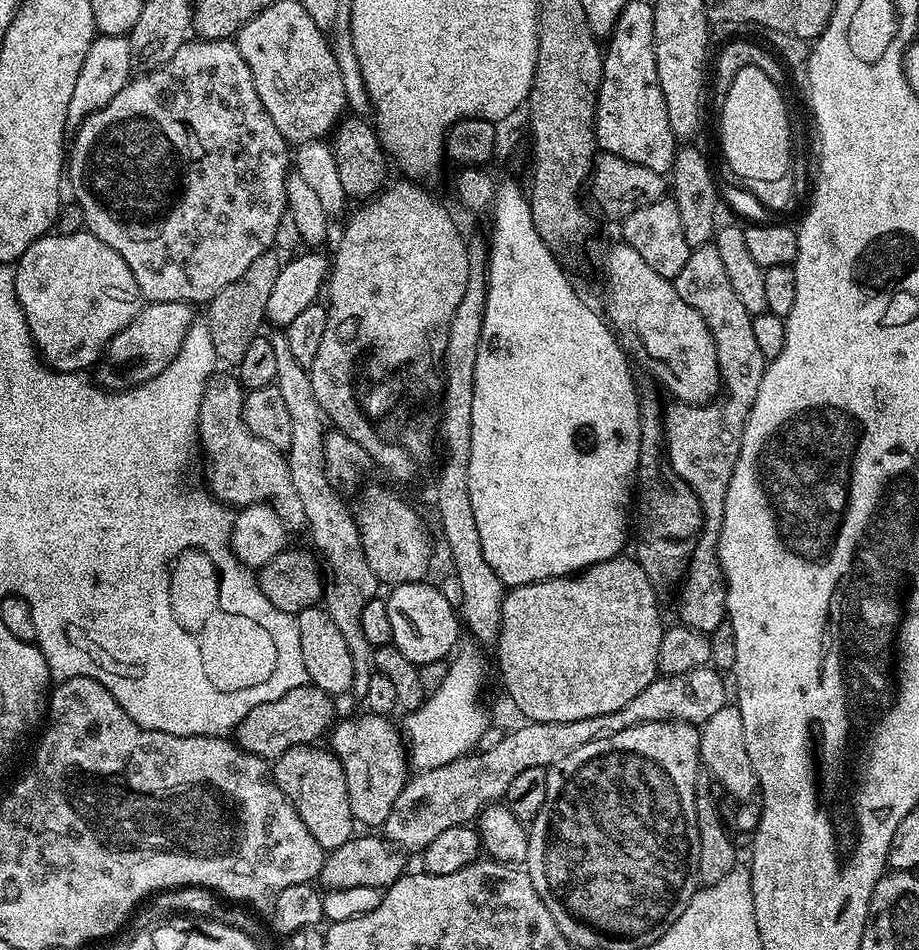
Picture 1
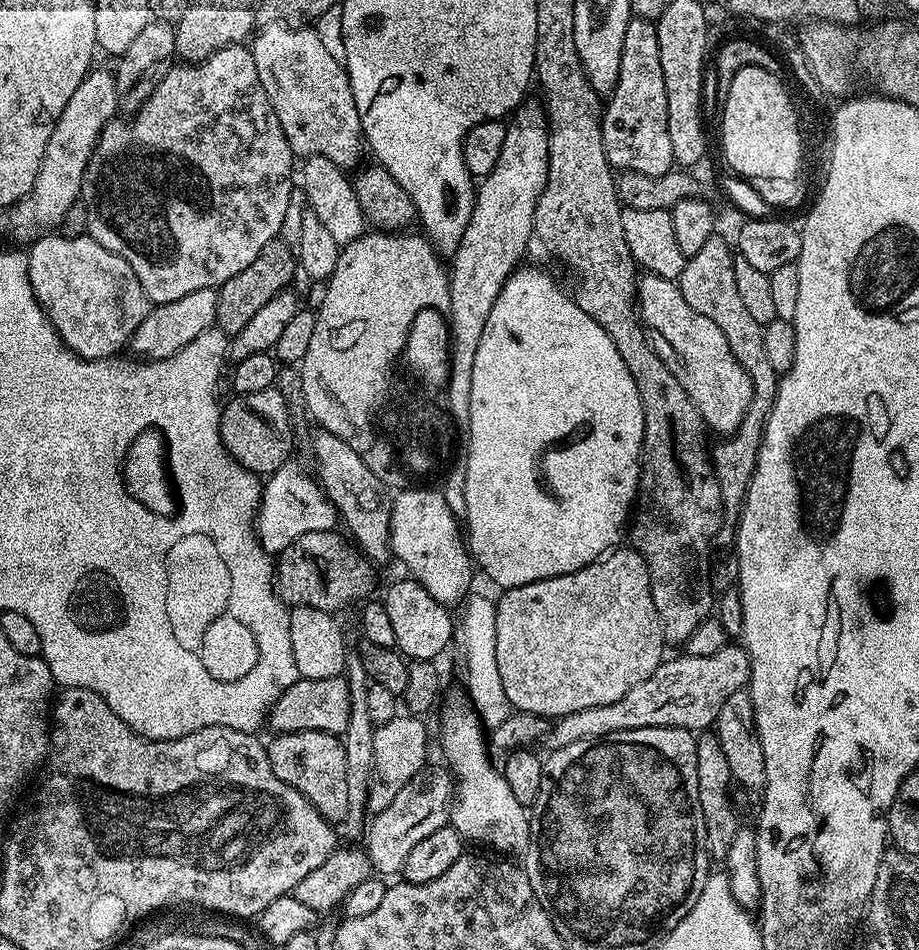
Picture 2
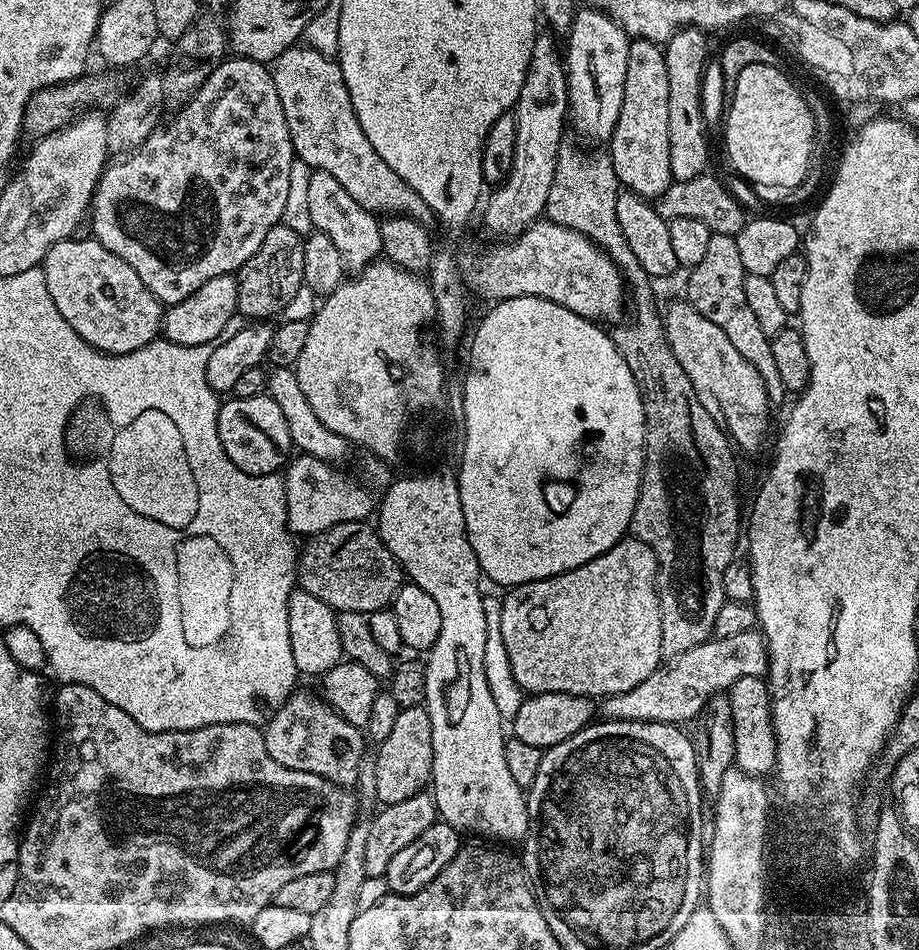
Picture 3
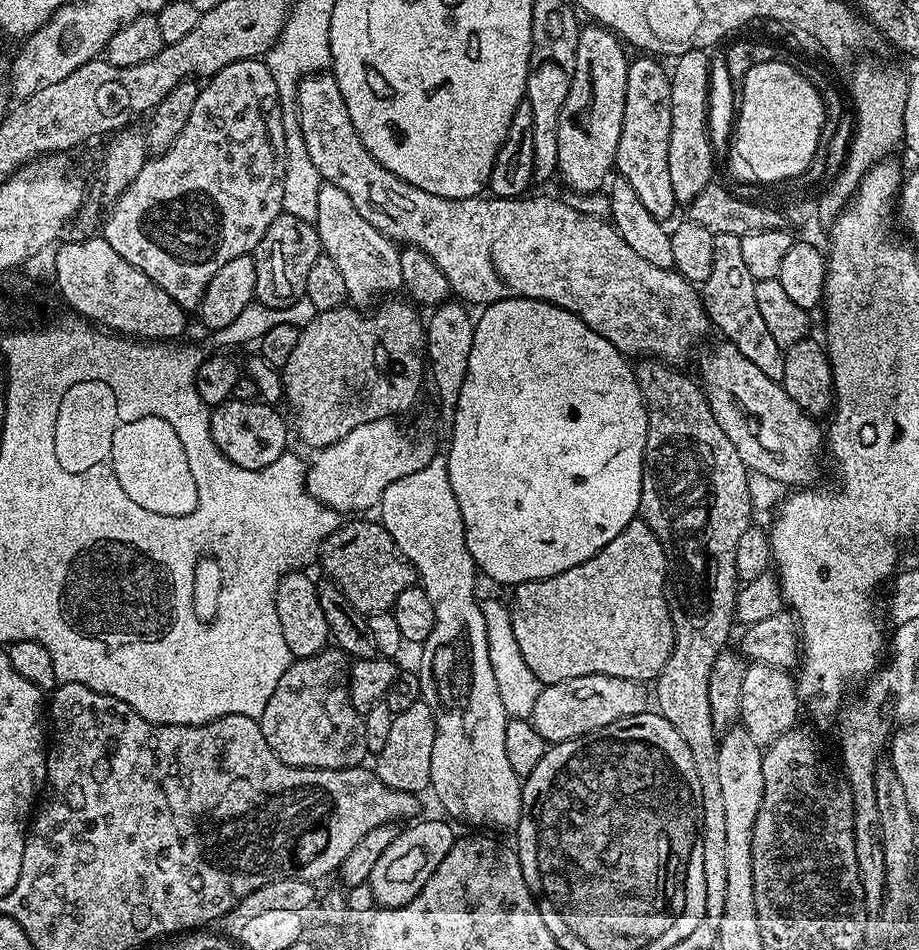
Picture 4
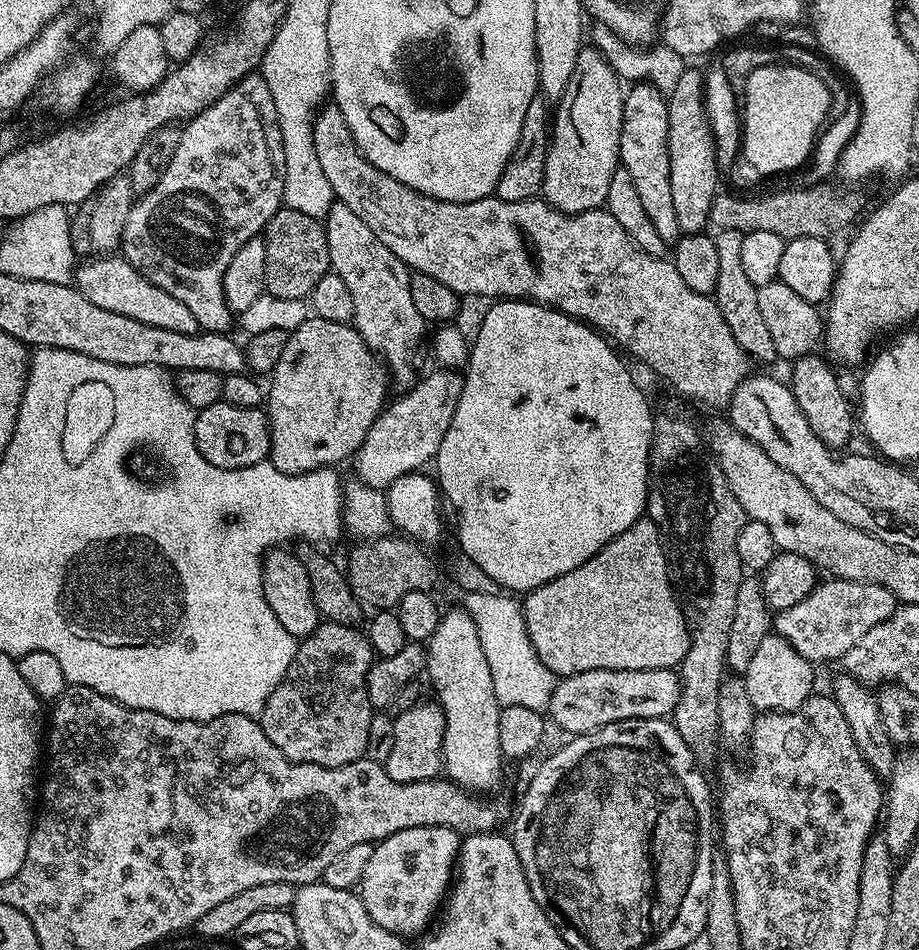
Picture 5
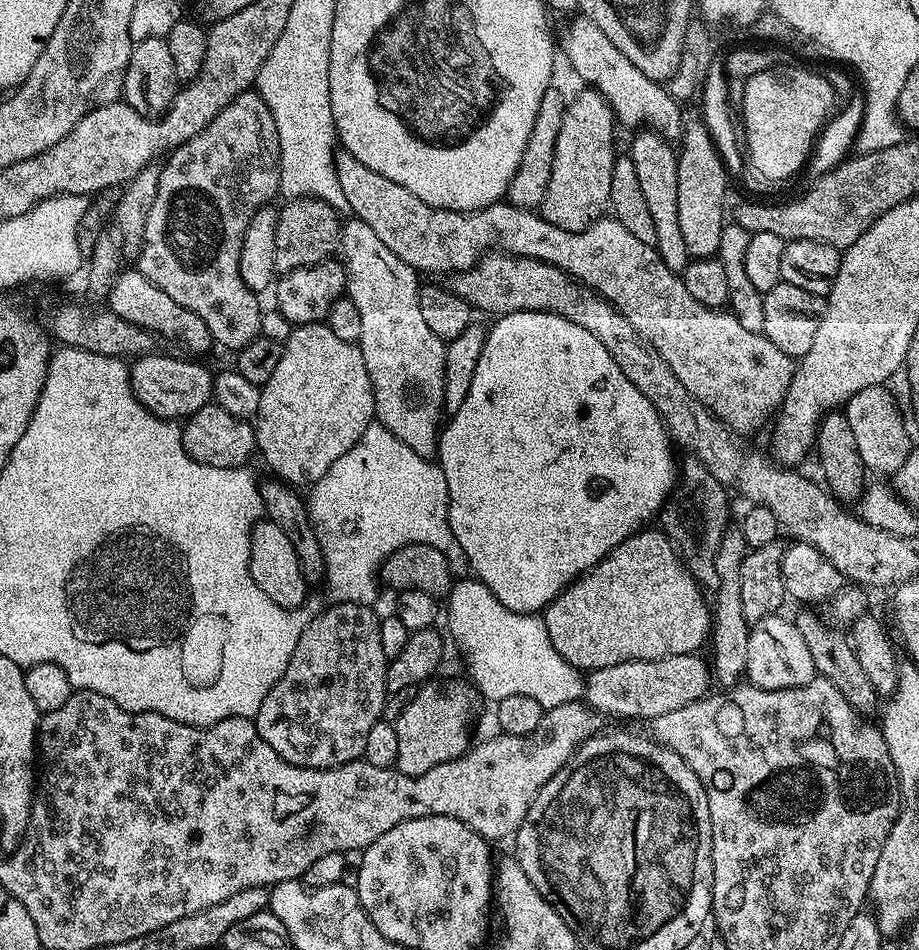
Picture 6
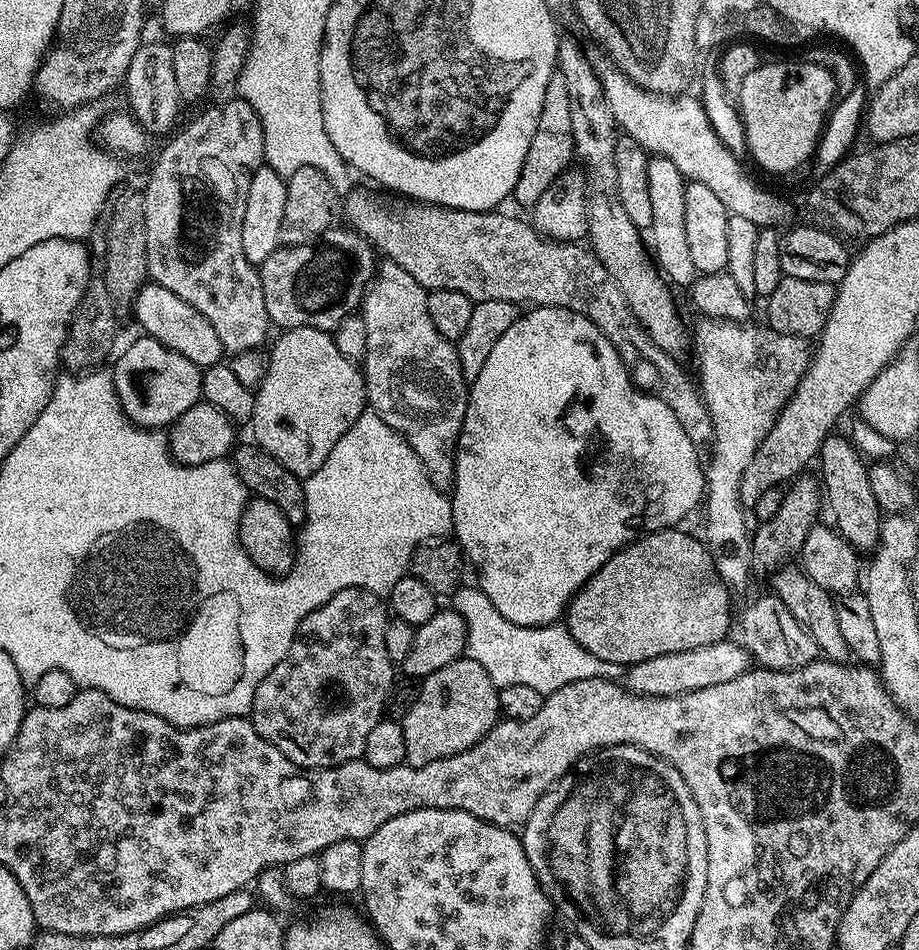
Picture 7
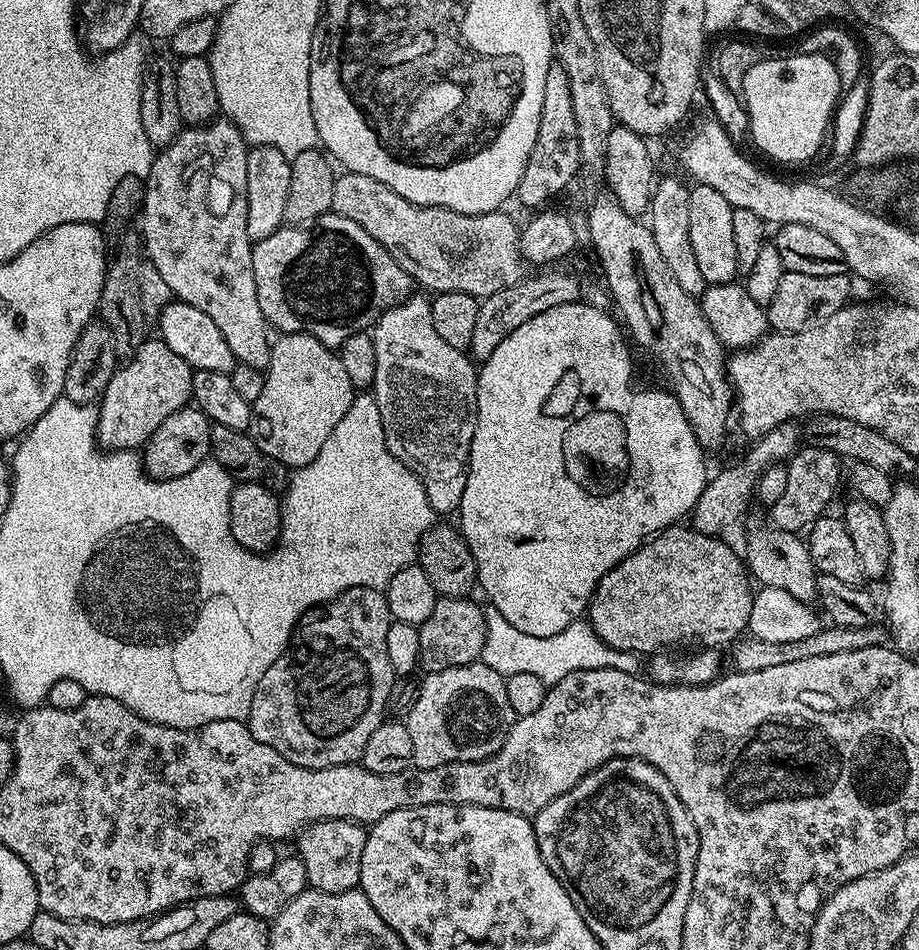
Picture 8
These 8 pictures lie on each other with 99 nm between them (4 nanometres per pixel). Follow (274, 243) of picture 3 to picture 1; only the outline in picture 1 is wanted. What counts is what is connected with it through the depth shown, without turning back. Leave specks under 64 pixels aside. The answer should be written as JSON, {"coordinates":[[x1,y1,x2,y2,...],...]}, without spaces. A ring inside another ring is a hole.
{"coordinates":[[275,251,258,254,258,258,250,262,250,267,246,269,246,274,242,274,242,278,230,282,226,290,218,290,218,294,208,301,206,319,214,342,214,354,221,365,239,366,250,342,254,342,254,338,263,329,260,327,265,327,266,302,270,302,270,290,278,278,281,263,281,257]]}

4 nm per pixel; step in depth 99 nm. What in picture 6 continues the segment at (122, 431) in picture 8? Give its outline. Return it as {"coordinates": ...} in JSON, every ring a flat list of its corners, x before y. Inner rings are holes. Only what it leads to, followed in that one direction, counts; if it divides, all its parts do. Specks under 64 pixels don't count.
{"coordinates":[[153,350,131,361,130,375,132,392,138,402,164,420,190,417,202,410,202,406,213,403,213,369,203,368,192,360,183,360,180,356,163,356,160,350]]}

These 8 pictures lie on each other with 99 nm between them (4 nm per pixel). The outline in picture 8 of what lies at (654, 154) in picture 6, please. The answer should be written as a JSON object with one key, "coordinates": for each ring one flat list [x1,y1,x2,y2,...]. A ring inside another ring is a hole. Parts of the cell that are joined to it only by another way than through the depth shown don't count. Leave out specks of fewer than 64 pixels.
{"coordinates":[[664,176,655,181,652,189,652,202,646,213,646,223,654,234,654,243,662,253,674,282,686,290,686,294,699,297,706,287,702,278,698,261,694,255,694,249,690,242,690,194,689,185,683,184,674,176]]}

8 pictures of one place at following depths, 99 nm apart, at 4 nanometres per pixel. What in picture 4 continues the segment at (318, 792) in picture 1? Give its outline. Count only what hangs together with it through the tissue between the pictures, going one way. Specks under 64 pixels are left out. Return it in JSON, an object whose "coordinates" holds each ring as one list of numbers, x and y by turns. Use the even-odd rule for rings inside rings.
{"coordinates":[[329,646,310,658,293,659,286,674,278,678,278,686,274,686,274,694,270,694,270,702,266,702,266,710,262,710,258,719,262,738,266,738,270,750,274,750,274,754,278,754,282,762,299,768,325,768,326,770,354,768,365,763,364,756,369,755,366,746,366,726,362,713,350,702,349,667,349,657,345,656,339,648]]}

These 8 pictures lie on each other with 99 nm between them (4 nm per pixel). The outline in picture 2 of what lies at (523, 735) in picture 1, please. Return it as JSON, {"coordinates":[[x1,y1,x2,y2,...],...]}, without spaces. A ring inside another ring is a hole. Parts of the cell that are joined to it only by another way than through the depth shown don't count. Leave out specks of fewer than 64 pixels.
{"coordinates":[[726,646,705,656,679,654,673,660,665,659,658,666,658,670,654,670,654,674,646,678,646,682,638,682,638,686,634,686,634,690,629,690,627,694,622,694,618,702,610,702,607,706,589,706,587,710,574,710,574,714,559,717,547,729,547,747,561,748,570,746,570,742,593,740,643,728,711,729,722,705,726,703,726,698,741,691,748,682,748,654,743,647,732,647],[425,766,418,774,414,774,414,778,402,786,394,802,390,802,386,810,375,813,367,825,366,851,373,873,384,878,389,878,395,872,396,875,403,873,406,858,410,858,410,850,414,850,422,838,430,838,434,830,442,830,449,823,453,799,454,777,447,767]]}

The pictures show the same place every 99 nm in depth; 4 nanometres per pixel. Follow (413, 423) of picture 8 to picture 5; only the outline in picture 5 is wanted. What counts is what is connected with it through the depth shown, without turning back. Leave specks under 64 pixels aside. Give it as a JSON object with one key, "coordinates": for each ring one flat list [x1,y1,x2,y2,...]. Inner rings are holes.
{"coordinates":[[336,202,323,221,326,242,330,250,331,271,346,282,354,298,354,327,372,352,382,357,391,379,411,385,418,374,412,369,420,339,424,336,426,321,418,314,414,298,410,298,410,270,382,241,378,234,350,210,350,206]]}

